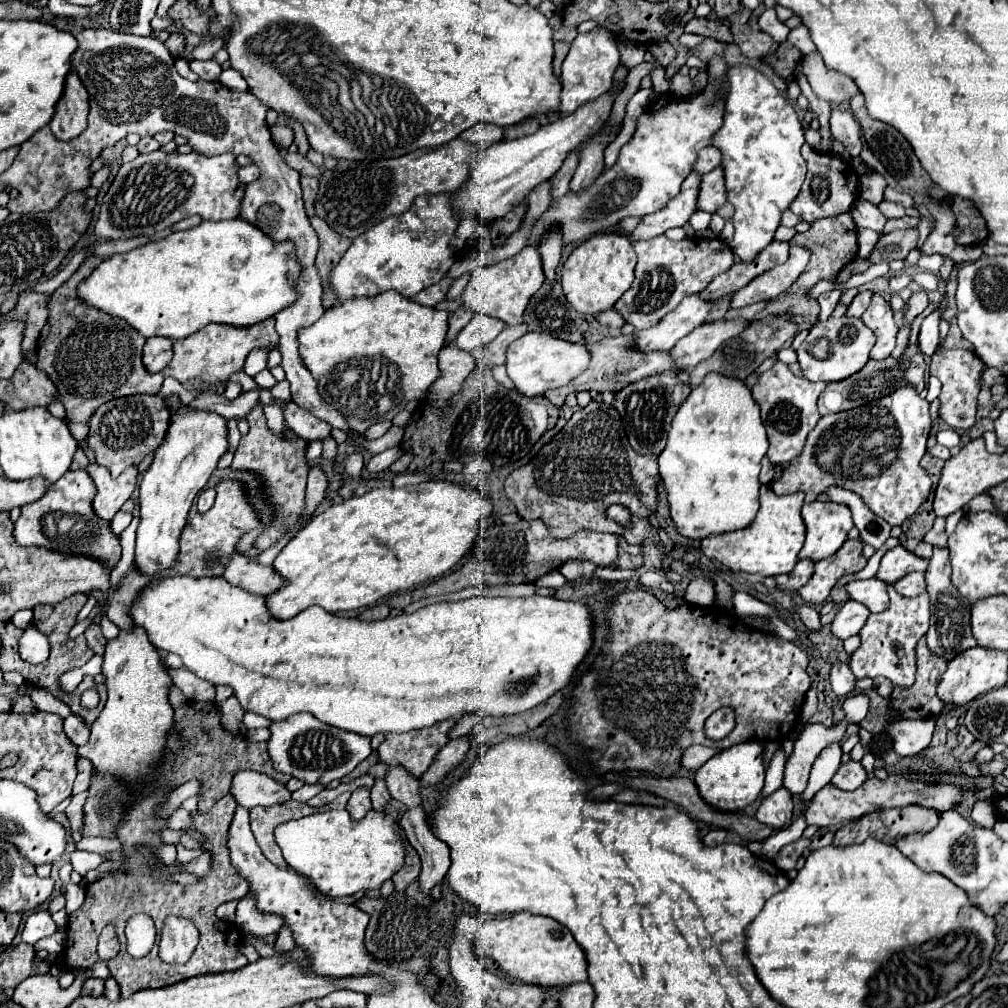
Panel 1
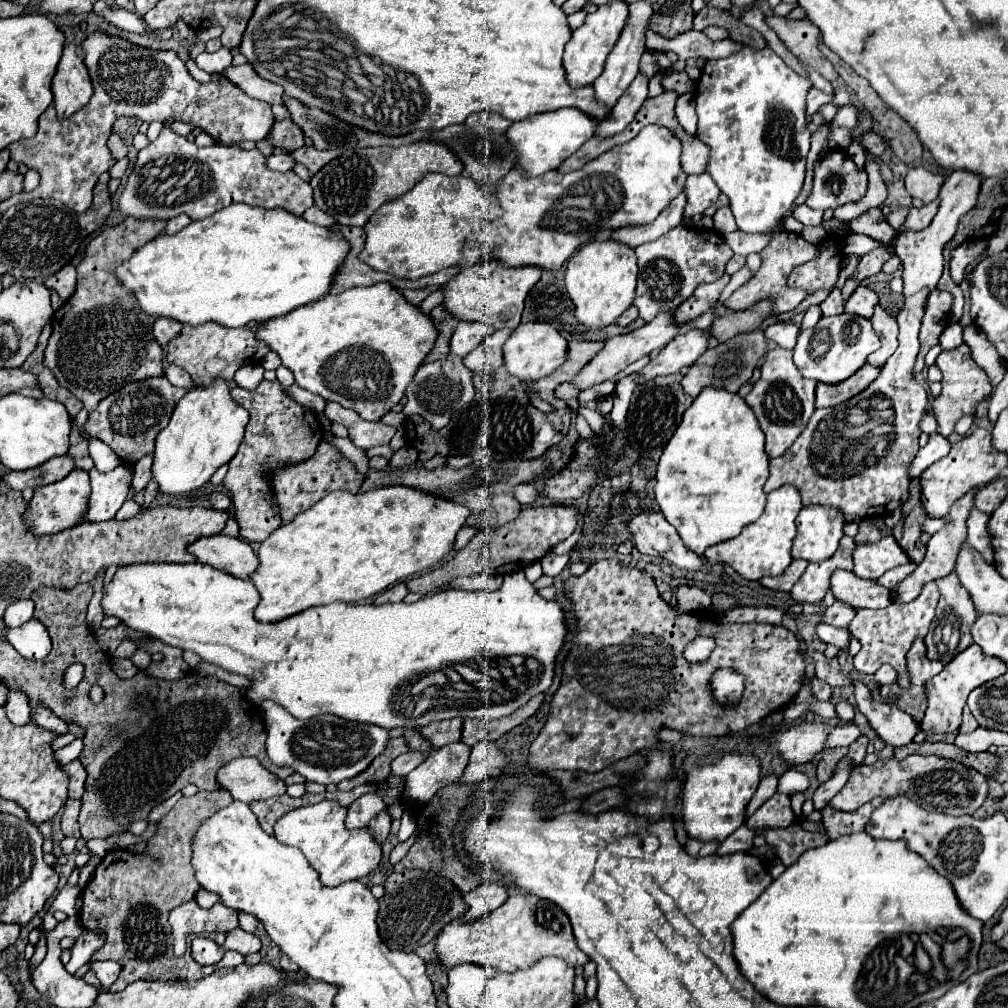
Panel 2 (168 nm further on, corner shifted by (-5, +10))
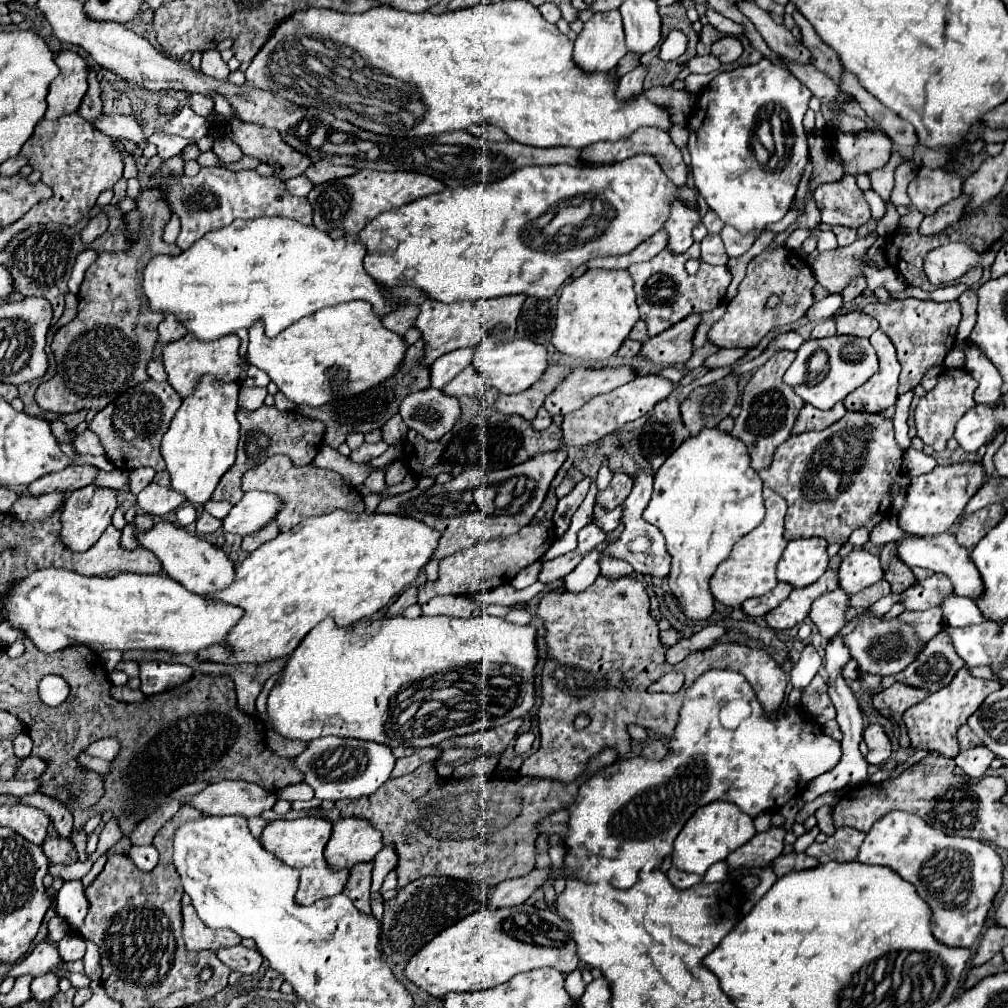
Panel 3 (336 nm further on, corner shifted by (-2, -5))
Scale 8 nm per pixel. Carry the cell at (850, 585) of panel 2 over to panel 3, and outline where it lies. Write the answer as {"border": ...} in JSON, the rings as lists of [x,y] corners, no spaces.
{"border":[[[829,591],[813,601],[809,619],[817,627],[819,635],[831,639],[839,629],[845,627],[845,611],[849,607],[849,595],[845,591]]]}

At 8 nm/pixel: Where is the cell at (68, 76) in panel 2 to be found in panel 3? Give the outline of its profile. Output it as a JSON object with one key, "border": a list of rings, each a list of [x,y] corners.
{"border":[[[61,51],[55,59],[59,65],[59,75],[49,85],[47,113],[45,119],[59,119],[61,115],[75,113],[87,93],[89,65],[83,57],[73,51]]]}

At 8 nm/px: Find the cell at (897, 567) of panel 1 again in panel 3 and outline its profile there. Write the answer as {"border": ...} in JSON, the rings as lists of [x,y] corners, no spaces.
{"border":[[[859,549],[851,551],[847,557],[841,559],[839,571],[839,587],[853,595],[857,591],[863,591],[865,587],[871,587],[873,583],[881,581],[881,565],[877,563],[877,557]]]}

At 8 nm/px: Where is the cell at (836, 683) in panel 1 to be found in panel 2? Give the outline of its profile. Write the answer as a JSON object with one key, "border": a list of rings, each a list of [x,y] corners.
{"border":[[[854,680],[854,696],[858,710],[868,718],[876,734],[890,746],[906,746],[914,740],[920,730],[920,722],[896,706],[888,706],[882,700],[874,700],[868,686]]]}

